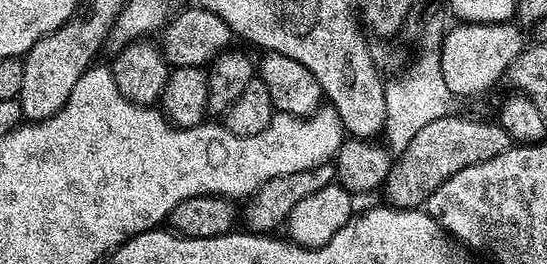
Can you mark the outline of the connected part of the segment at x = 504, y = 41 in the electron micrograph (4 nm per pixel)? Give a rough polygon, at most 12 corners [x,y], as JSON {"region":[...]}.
{"region":[[514,22],[447,29],[442,76],[456,98],[486,91],[526,44]]}

